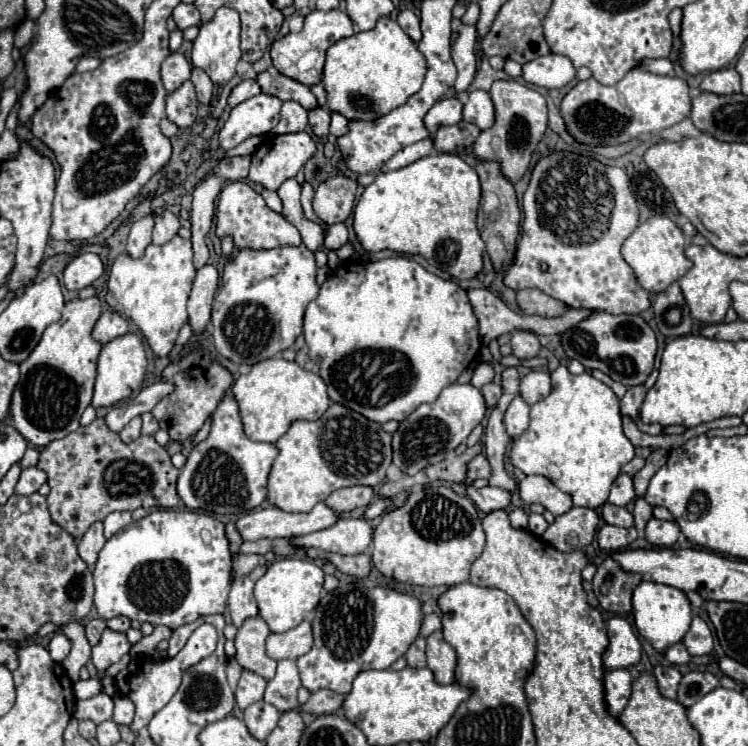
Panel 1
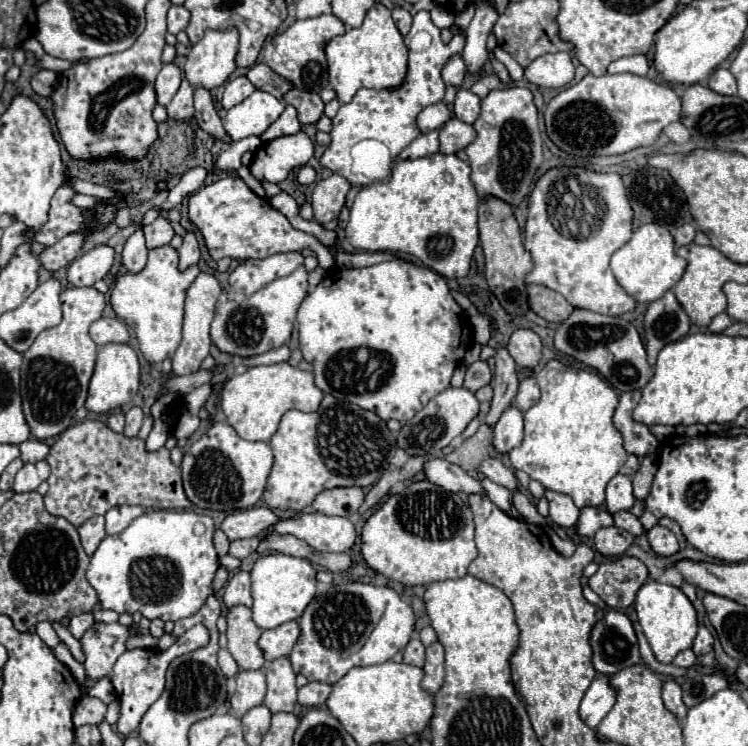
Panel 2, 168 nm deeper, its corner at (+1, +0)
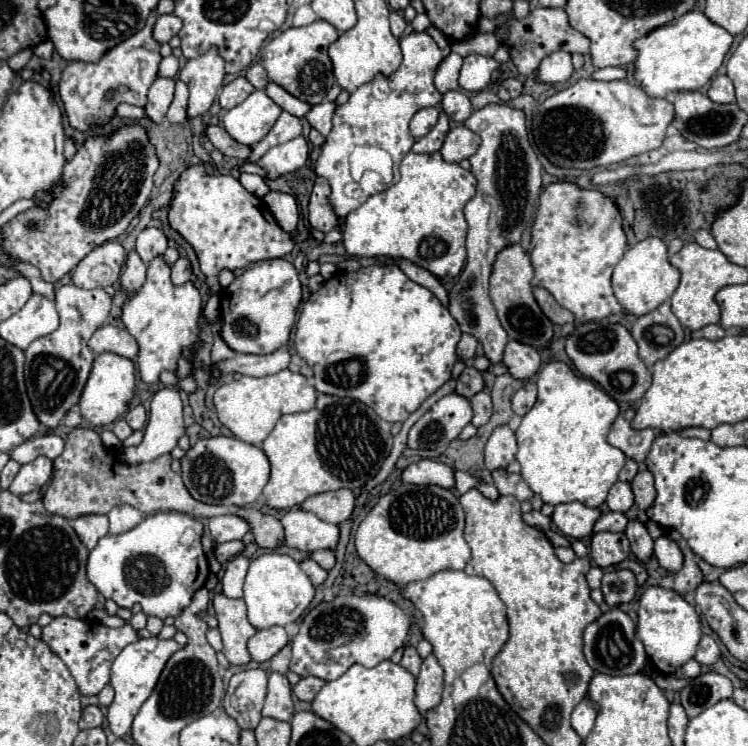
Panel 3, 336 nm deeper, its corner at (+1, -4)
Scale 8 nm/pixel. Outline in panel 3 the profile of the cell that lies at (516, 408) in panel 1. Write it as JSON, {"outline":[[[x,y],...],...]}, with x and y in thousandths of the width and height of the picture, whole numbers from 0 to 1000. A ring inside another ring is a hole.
{"outline":[[[675,568],[659,576],[656,587],[648,598],[648,627],[651,630],[667,630],[678,627],[680,619],[689,617],[691,609],[691,590],[689,579]]]}

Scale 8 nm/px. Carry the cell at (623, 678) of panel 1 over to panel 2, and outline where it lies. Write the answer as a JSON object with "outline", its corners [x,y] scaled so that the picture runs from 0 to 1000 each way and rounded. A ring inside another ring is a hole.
{"outline":[[[798,906],[787,925],[779,933],[774,957],[779,962],[779,968],[790,976],[798,976],[801,968],[814,957],[814,952],[822,946],[825,938],[825,928],[817,920],[817,912],[811,906]]]}

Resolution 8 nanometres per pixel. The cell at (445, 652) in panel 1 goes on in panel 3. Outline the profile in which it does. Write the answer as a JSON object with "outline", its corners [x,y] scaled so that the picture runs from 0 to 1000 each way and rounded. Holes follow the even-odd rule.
{"outline":[[[576,877],[566,885],[563,901],[557,906],[555,946],[560,949],[560,954],[568,957],[571,952],[582,949],[590,941],[590,928],[592,928],[592,895]]]}

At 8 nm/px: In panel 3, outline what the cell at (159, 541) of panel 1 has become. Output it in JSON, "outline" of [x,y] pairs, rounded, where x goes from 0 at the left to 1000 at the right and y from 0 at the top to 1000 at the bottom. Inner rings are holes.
{"outline":[[[210,686],[197,692],[186,705],[156,718],[138,718],[130,732],[119,740],[116,751],[116,775],[127,788],[140,799],[154,804],[162,815],[175,815],[180,807],[189,810],[197,826],[223,828],[239,826],[239,820],[255,807],[261,791],[274,786],[279,772],[279,756],[269,735],[271,702],[245,686]]]}

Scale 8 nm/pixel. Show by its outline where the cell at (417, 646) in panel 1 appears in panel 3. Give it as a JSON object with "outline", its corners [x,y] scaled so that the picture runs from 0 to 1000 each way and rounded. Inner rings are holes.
{"outline":[[[544,866],[544,869],[541,869],[541,877],[539,877],[539,882],[536,882],[536,893],[539,893],[541,898],[547,898],[552,906],[560,903],[563,882],[560,882],[560,877],[557,877],[557,871],[555,871],[552,866]]]}

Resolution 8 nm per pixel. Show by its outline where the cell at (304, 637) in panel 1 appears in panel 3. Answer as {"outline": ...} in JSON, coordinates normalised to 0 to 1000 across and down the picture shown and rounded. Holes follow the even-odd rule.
{"outline":[[[365,839],[365,842],[344,845],[341,853],[336,853],[336,858],[330,861],[330,871],[333,871],[336,882],[349,890],[349,887],[357,887],[360,882],[365,882],[384,861],[386,861],[386,853],[384,853],[381,842]]]}

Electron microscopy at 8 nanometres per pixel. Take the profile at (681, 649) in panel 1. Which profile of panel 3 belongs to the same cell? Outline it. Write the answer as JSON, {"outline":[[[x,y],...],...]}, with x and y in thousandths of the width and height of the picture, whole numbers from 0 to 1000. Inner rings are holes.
{"outline":[[[921,885],[918,890],[913,890],[913,893],[902,901],[905,909],[932,909],[934,903],[937,903],[937,893],[934,893],[932,885]]]}

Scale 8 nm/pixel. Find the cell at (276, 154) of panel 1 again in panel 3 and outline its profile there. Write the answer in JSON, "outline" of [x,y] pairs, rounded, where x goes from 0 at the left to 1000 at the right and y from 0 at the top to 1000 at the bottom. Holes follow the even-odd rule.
{"outline":[[[397,182],[381,193],[357,201],[354,209],[344,214],[344,220],[357,228],[362,241],[368,241],[378,233],[400,228],[402,223],[410,220],[410,214],[413,214],[413,193],[405,182]]]}

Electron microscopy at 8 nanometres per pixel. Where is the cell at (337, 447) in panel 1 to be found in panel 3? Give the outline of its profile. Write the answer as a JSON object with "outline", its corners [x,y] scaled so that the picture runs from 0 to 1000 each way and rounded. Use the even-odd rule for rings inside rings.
{"outline":[[[426,528],[424,542],[413,552],[376,558],[365,579],[352,592],[352,606],[362,622],[362,641],[352,654],[354,673],[370,684],[386,684],[400,678],[413,665],[429,660],[453,657],[453,654],[467,654],[467,657],[483,654],[491,643],[496,643],[507,633],[512,617],[520,611],[525,595],[525,584],[520,576],[523,568],[507,560],[501,550],[493,547],[491,542],[480,536],[437,531],[437,528]]]}

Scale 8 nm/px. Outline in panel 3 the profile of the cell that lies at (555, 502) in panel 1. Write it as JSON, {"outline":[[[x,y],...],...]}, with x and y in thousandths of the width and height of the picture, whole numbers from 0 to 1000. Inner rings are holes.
{"outline":[[[758,673],[742,678],[739,686],[739,702],[761,721],[779,724],[793,716],[793,705],[801,697],[803,684],[801,681],[785,681],[774,673]]]}

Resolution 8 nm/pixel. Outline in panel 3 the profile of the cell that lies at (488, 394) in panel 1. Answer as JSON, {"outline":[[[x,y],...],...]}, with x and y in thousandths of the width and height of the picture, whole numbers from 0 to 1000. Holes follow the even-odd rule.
{"outline":[[[640,525],[630,534],[630,544],[632,544],[632,568],[635,571],[646,571],[654,566],[659,544],[656,544],[656,531],[651,525]]]}

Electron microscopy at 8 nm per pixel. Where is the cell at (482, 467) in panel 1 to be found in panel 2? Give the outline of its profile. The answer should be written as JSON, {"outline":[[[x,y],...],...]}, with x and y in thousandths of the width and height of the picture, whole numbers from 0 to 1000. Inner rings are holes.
{"outline":[[[651,614],[651,617],[646,617],[646,622],[640,625],[640,630],[646,633],[646,638],[651,638],[654,643],[659,643],[659,646],[680,654],[683,660],[691,657],[691,643],[686,638],[686,630],[678,627],[678,625],[672,625],[670,617]]]}

